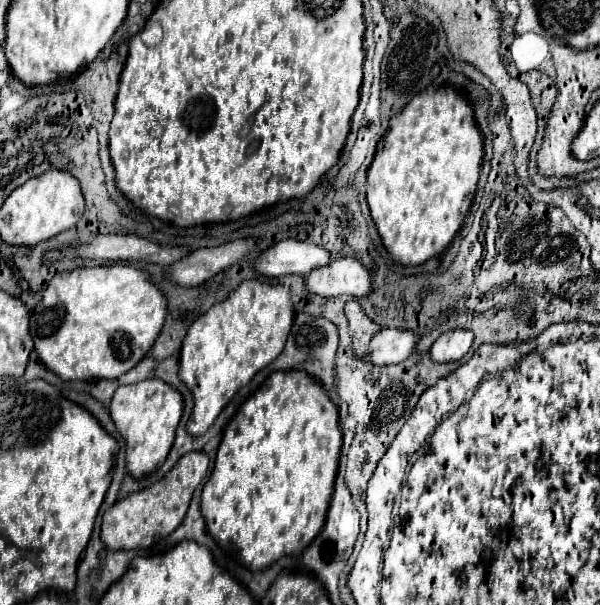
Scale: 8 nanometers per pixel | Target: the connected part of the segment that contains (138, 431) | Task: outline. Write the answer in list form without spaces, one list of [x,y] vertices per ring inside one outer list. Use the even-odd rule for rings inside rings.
[[[148,378],[138,384],[120,386],[110,402],[110,418],[126,442],[126,468],[132,478],[150,474],[156,466],[164,464],[172,444],[178,422],[182,418],[182,396],[176,388],[158,378]]]

